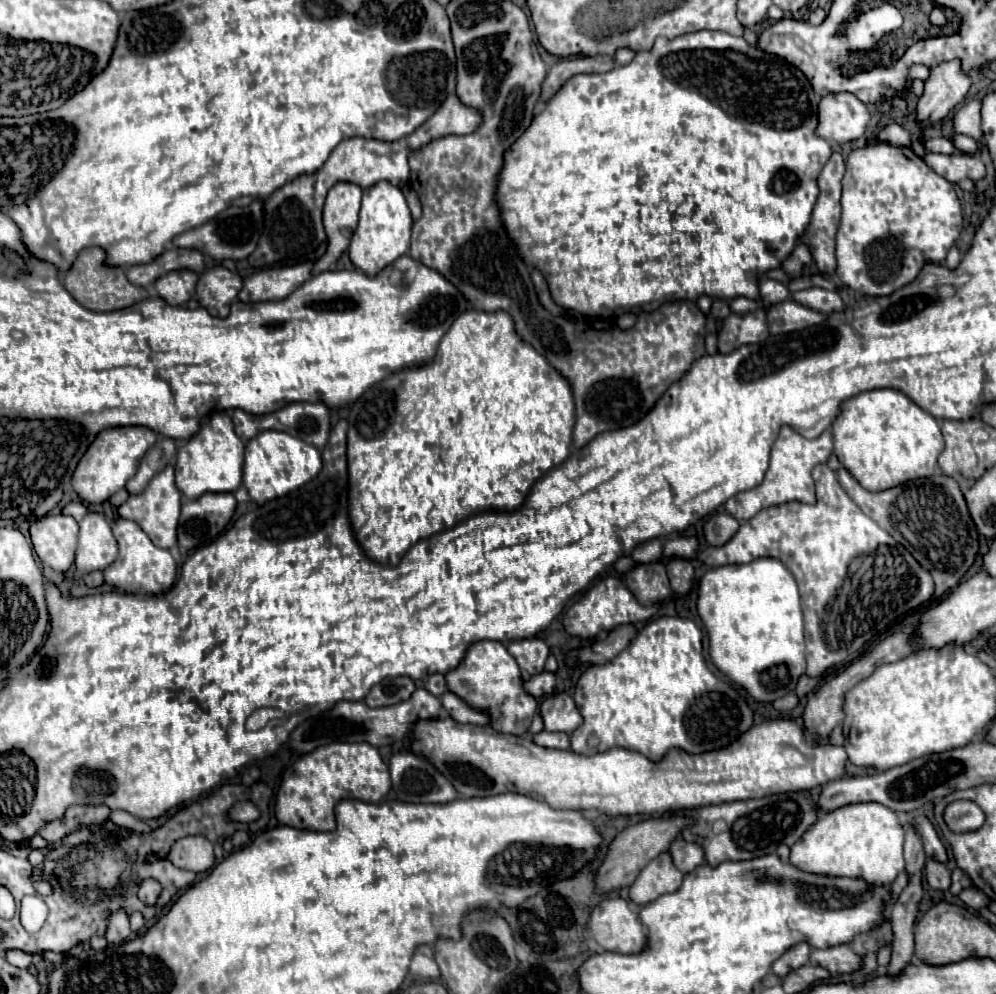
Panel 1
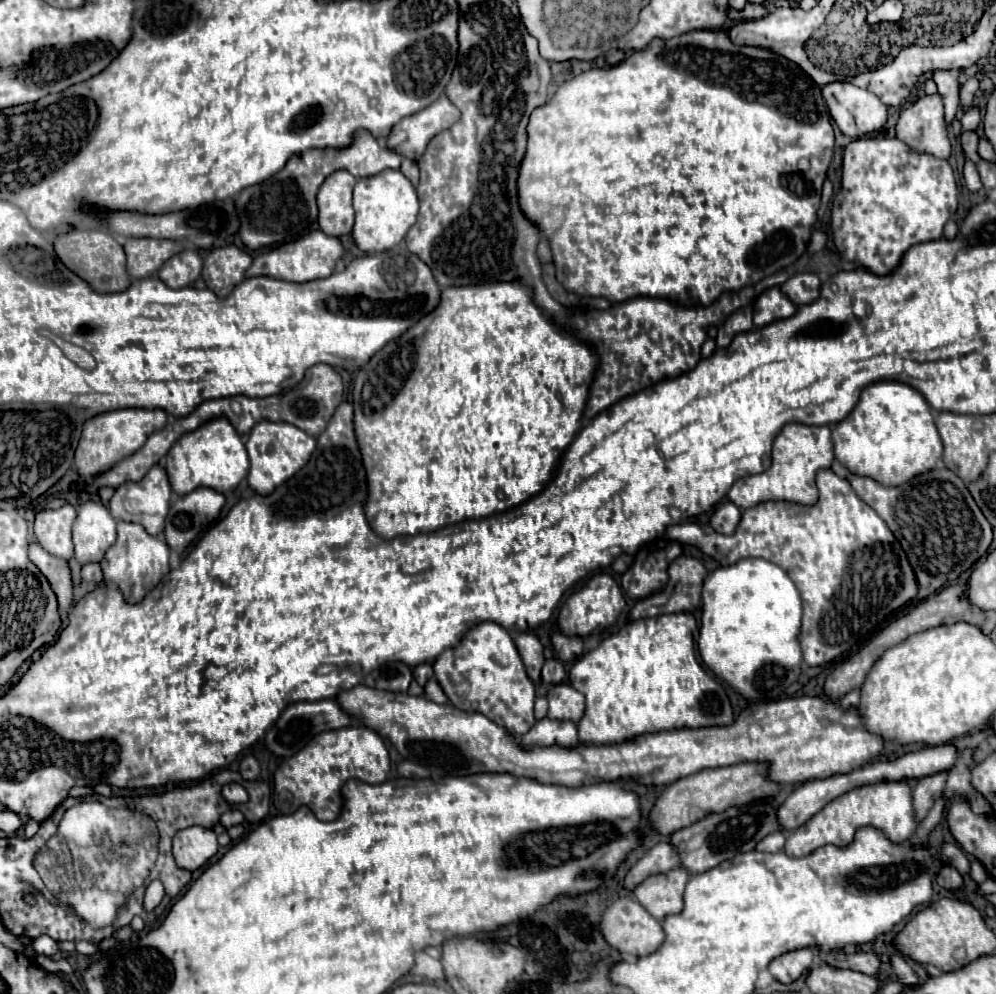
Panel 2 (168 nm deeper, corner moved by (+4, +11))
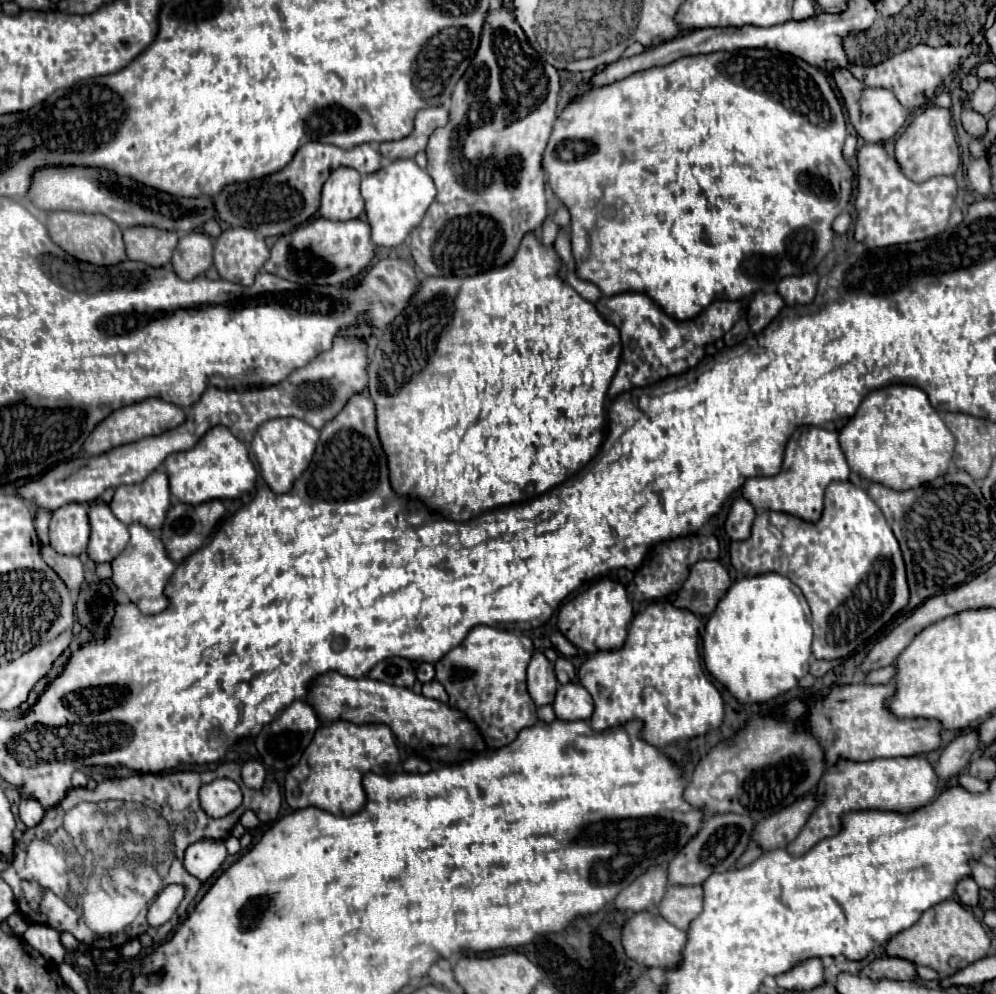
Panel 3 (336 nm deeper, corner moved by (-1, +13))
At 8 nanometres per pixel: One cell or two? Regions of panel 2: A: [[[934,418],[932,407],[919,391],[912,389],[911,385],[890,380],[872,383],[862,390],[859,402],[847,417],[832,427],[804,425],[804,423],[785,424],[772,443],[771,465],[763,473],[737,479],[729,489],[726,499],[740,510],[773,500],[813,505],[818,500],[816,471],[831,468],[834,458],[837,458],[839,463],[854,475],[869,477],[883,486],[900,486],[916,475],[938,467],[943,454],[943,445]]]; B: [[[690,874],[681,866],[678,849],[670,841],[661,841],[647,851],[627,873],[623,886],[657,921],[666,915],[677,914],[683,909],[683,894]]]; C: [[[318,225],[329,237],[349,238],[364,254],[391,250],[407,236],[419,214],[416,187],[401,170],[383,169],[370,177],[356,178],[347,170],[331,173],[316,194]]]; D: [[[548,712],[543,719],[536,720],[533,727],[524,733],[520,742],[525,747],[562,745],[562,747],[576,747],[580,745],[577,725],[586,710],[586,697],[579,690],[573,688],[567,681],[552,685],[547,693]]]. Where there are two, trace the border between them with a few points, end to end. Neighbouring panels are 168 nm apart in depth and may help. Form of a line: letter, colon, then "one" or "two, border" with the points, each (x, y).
A: two, border (831, 427), (830, 438), (834, 457)
B: two, border (680, 866), (675, 866), (665, 872), (649, 874), (631, 891)
C: two, border (358, 178), (353, 185), (351, 194), (353, 223), (349, 237)
D: two, border (545, 716), (572, 720), (575, 723)

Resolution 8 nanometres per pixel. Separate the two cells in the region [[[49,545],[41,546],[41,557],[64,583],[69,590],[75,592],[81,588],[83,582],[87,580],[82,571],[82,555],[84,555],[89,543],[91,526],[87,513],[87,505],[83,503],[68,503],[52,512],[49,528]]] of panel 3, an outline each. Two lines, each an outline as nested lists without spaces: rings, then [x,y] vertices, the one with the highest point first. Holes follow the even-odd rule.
[[[68,503],[52,512],[49,545],[61,555],[84,555],[89,543],[91,526],[87,505]]]
[[[50,545],[41,546],[41,557],[60,576],[69,590],[73,592],[79,590],[87,580],[80,563],[80,560],[83,560],[82,557],[61,555]]]

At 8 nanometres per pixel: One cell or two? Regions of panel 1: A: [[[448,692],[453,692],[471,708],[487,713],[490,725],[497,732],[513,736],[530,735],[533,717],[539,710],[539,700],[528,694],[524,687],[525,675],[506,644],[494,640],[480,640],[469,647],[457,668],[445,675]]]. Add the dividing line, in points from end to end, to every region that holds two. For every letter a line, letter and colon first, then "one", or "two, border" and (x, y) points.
A: one

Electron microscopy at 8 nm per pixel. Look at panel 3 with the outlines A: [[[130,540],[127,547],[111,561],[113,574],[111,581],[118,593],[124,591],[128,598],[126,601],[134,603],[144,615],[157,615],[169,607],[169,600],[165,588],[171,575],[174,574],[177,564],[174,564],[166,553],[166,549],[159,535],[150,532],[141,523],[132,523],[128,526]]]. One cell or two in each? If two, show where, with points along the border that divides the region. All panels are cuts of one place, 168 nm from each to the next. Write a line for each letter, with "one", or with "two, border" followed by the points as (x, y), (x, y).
A: one

